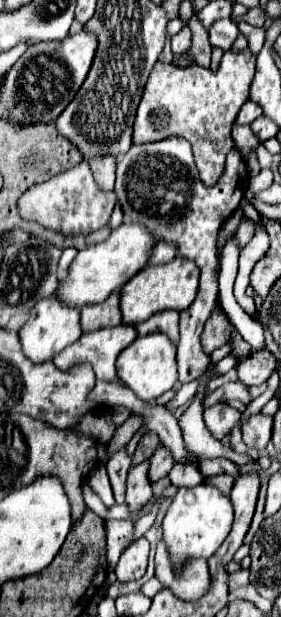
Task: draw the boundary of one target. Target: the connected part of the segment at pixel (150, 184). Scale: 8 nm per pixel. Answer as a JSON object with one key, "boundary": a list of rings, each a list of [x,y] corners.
{"boundary":[[[168,137],[156,143],[132,145],[126,155],[118,159],[116,169],[116,187],[118,203],[124,209],[124,215],[134,221],[146,225],[156,239],[160,241],[176,241],[178,255],[194,261],[200,267],[200,289],[196,301],[180,313],[180,341],[178,341],[178,373],[180,383],[190,383],[198,379],[208,365],[210,356],[206,354],[200,343],[202,327],[206,319],[212,315],[218,303],[218,257],[216,257],[216,239],[224,221],[236,211],[242,201],[244,189],[248,187],[248,171],[246,161],[242,159],[238,149],[232,149],[226,159],[226,171],[214,187],[204,187],[198,177],[192,149],[186,139]]]}

